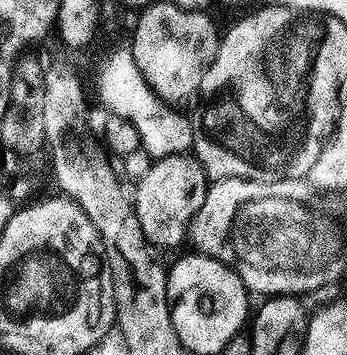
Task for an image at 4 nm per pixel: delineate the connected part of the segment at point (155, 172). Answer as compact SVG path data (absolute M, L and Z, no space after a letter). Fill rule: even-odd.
M184 155L158 157L150 165L147 176L136 179L137 191L133 196L131 194L131 202L133 198L134 206L132 209L150 247L158 251L173 250L176 246L187 242L191 234L192 220L203 208L203 200L207 196L210 185L210 179L206 178L200 162Z

